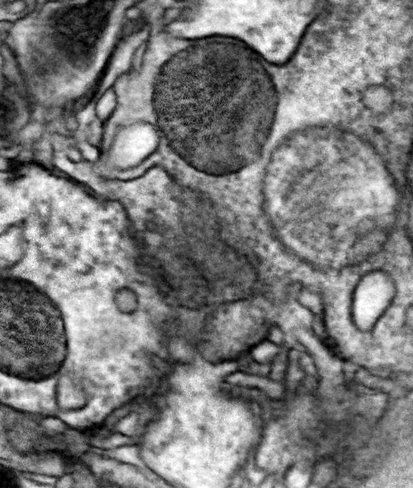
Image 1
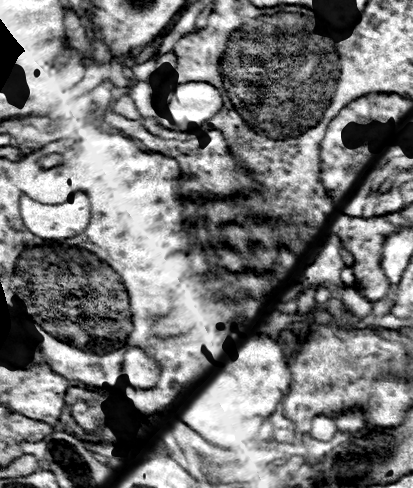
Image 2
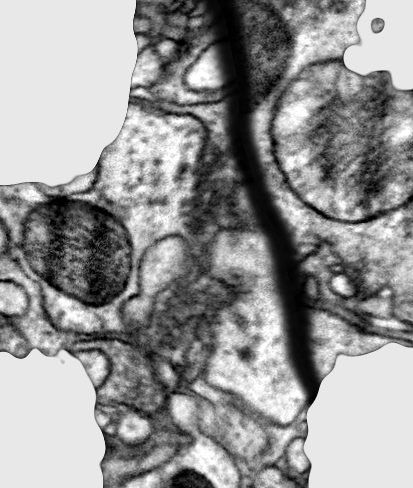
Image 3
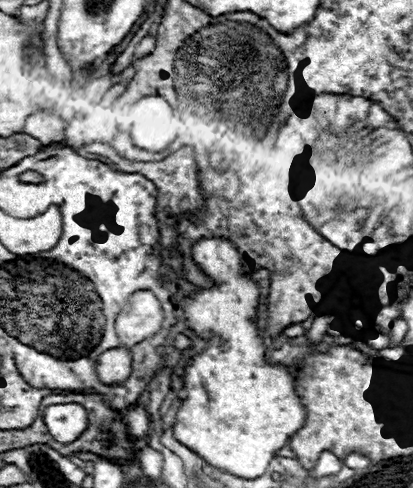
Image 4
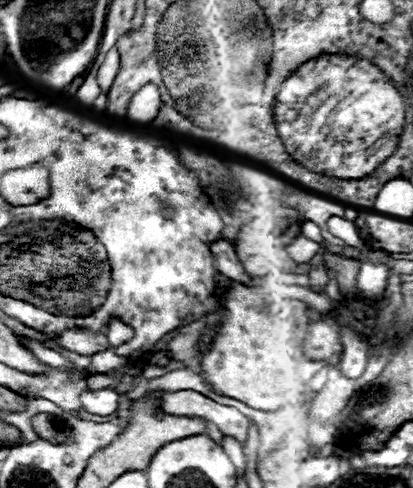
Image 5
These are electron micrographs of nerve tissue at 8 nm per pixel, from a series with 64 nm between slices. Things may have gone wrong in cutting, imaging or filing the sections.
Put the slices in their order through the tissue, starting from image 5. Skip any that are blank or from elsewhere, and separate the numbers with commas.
5, 1, 2, 4, 3

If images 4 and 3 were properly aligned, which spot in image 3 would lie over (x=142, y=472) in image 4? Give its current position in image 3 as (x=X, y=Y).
(x=172, y=417)

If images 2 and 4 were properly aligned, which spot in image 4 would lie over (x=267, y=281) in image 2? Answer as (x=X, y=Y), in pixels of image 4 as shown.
(x=243, y=294)

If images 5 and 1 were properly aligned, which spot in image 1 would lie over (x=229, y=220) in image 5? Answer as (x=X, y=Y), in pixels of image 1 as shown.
(x=189, y=306)

